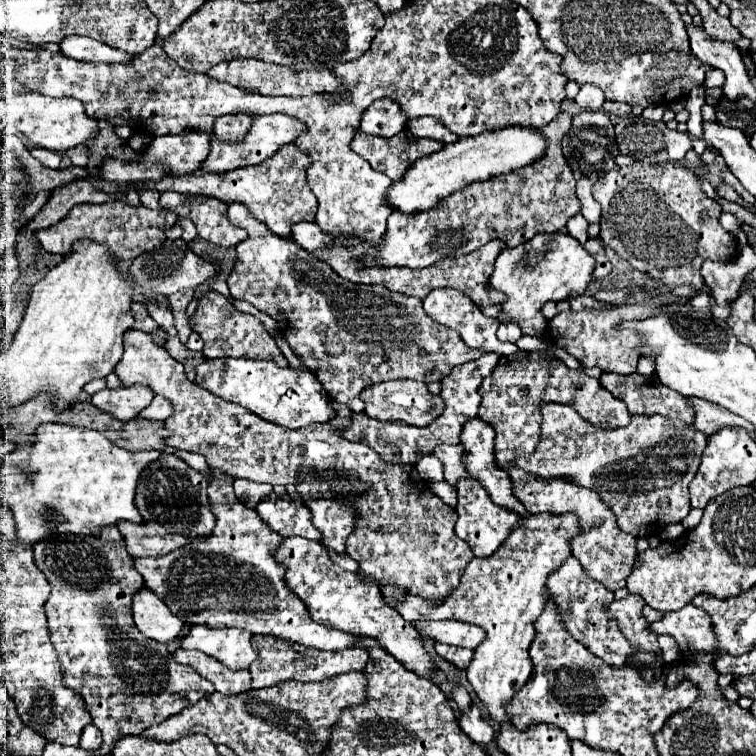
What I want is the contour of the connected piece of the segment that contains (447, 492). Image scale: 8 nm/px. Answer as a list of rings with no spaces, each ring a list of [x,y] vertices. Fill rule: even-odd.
[[[441,481],[441,483],[431,483],[431,491],[437,493],[447,505],[451,505],[451,507],[457,505],[457,491],[455,491],[455,487],[451,487],[449,483],[445,483],[445,481]]]

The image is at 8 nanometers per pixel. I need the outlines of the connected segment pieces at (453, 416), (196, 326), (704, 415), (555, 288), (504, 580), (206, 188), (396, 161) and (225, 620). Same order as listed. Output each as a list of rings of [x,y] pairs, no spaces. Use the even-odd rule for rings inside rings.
[[[485,353],[483,357],[479,357],[477,361],[469,361],[457,369],[453,369],[449,373],[449,377],[445,377],[441,381],[443,389],[441,389],[441,395],[443,395],[443,401],[445,401],[445,411],[429,425],[429,427],[423,427],[423,429],[417,429],[417,427],[411,427],[411,425],[405,425],[401,421],[377,421],[377,419],[371,419],[363,413],[353,413],[351,415],[351,425],[347,425],[341,435],[347,439],[347,441],[355,441],[355,443],[363,443],[363,445],[369,445],[383,461],[387,463],[401,463],[401,465],[417,465],[417,461],[423,457],[423,455],[431,455],[433,449],[437,445],[457,445],[459,443],[459,435],[461,435],[461,429],[467,421],[475,419],[477,417],[477,409],[481,405],[481,395],[479,395],[479,385],[483,381],[485,375],[489,375],[495,365],[497,365],[499,357],[495,353]]]
[[[209,291],[201,301],[191,317],[191,329],[205,341],[203,355],[207,359],[219,359],[219,357],[245,357],[245,359],[271,359],[277,365],[285,367],[289,365],[285,355],[279,351],[275,339],[265,331],[263,323],[253,317],[237,311],[233,303],[215,291]]]
[[[691,399],[691,405],[695,407],[695,423],[693,427],[705,435],[715,433],[717,429],[723,427],[745,427],[753,437],[753,425],[749,425],[749,421],[737,417],[735,413],[729,413],[727,409],[721,409],[719,405],[713,405],[709,401],[697,401]]]
[[[567,231],[557,233],[541,233],[519,245],[517,249],[503,249],[501,257],[495,261],[495,273],[489,279],[489,287],[501,293],[507,293],[507,301],[501,305],[503,315],[499,321],[513,321],[527,335],[541,335],[547,329],[547,321],[541,315],[541,307],[547,301],[565,301],[575,295],[575,289],[587,289],[591,281],[591,273],[595,269],[595,259],[585,247],[571,237]]]
[[[575,513],[525,515],[515,523],[513,531],[505,539],[505,545],[501,545],[497,553],[491,557],[473,559],[467,565],[459,587],[443,601],[443,605],[431,607],[431,601],[413,595],[407,595],[403,601],[383,597],[383,603],[399,611],[405,621],[447,619],[447,609],[451,609],[451,619],[461,619],[483,627],[487,637],[475,649],[473,661],[467,667],[467,677],[491,719],[497,723],[509,721],[505,705],[515,695],[515,689],[523,687],[531,677],[531,657],[527,651],[535,639],[533,623],[539,619],[547,603],[547,577],[571,555],[571,539],[579,535],[579,531],[581,525]]]
[[[285,145],[271,159],[259,165],[233,169],[229,173],[193,171],[189,173],[189,179],[179,179],[179,183],[183,181],[183,191],[189,191],[191,195],[207,195],[223,203],[243,203],[257,221],[265,223],[269,229],[277,227],[277,235],[287,239],[291,237],[289,229],[293,227],[293,223],[305,219],[315,221],[317,199],[313,197],[313,191],[309,189],[305,175],[309,165],[309,157],[305,157],[305,153],[297,149],[297,145]]]
[[[401,131],[395,137],[375,137],[365,133],[355,133],[351,149],[371,163],[373,169],[389,175],[393,181],[401,181],[405,171],[421,157],[441,151],[445,145],[441,141],[417,139],[409,131]]]
[[[209,469],[211,481],[207,487],[211,511],[217,519],[213,531],[209,537],[193,539],[189,545],[179,547],[163,557],[143,557],[135,559],[135,569],[143,575],[145,585],[161,597],[167,607],[185,623],[189,625],[207,625],[207,627],[241,627],[251,633],[259,635],[273,635],[283,641],[293,641],[301,643],[305,647],[315,647],[315,649],[331,649],[339,651],[349,645],[355,645],[357,637],[351,635],[351,643],[347,643],[347,635],[339,629],[329,629],[319,623],[315,623],[309,615],[307,605],[293,595],[293,591],[285,583],[285,565],[275,559],[277,545],[283,541],[279,533],[275,533],[261,517],[257,515],[255,509],[249,509],[241,505],[233,493],[233,477],[225,475],[219,469]]]

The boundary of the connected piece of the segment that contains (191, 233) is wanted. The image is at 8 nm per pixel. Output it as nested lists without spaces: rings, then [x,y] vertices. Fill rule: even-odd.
[[[178,217],[176,224],[181,225],[183,229],[181,238],[185,242],[189,243],[190,241],[194,240],[198,236],[196,227],[191,220],[183,217]]]

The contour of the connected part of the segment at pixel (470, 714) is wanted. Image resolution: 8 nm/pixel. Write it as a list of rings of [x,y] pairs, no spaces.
[[[475,703],[471,705],[471,709],[467,713],[461,713],[459,725],[467,733],[467,737],[471,741],[475,741],[477,745],[489,745],[495,737],[495,729],[491,727],[491,723],[487,719],[481,717],[481,709]]]

